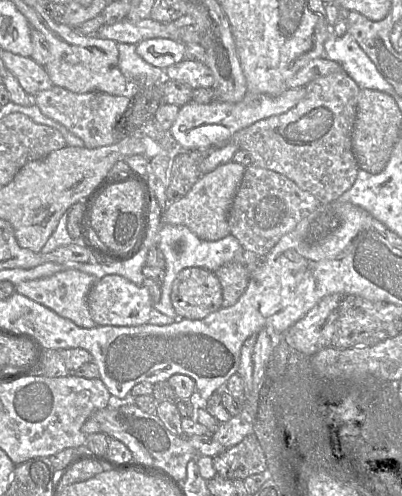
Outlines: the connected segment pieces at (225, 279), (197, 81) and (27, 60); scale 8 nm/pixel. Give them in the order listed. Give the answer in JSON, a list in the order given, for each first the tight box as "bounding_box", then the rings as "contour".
[{"bounding_box":[215,263,249,307],"contour":[[[241,263],[224,264],[215,272],[223,294],[222,307],[233,306],[245,292],[249,282],[249,271]]]},{"bounding_box":[164,59,214,89],"contour":[[[183,59],[166,68],[164,77],[188,84],[193,89],[213,88],[214,86],[214,76],[211,70],[203,62],[188,59]]]},{"bounding_box":[1,50,53,96],"contour":[[[2,50],[1,58],[6,69],[16,77],[20,86],[30,96],[53,86],[44,66],[39,65],[31,57]]]}]

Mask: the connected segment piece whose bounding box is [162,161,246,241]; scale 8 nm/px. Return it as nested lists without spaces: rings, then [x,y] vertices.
[[[234,161],[220,165],[202,174],[187,194],[168,203],[162,214],[162,224],[184,225],[200,239],[217,241],[230,234],[228,214],[233,199],[242,182],[246,166]]]

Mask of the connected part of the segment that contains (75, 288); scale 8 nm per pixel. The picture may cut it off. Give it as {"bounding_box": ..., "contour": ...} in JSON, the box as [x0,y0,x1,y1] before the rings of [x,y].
{"bounding_box":[15,269,97,328],"contour":[[[66,269],[51,276],[22,281],[15,285],[15,290],[56,312],[58,315],[68,318],[76,325],[84,328],[92,328],[96,323],[91,317],[87,298],[97,279],[88,273],[77,269]]]}

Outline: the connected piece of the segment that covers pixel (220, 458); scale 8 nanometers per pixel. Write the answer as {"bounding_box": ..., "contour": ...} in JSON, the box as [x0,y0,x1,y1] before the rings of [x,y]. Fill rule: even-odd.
{"bounding_box":[213,433,267,480],"contour":[[[254,433],[213,457],[213,464],[218,475],[229,479],[245,480],[267,469],[264,451]]]}

